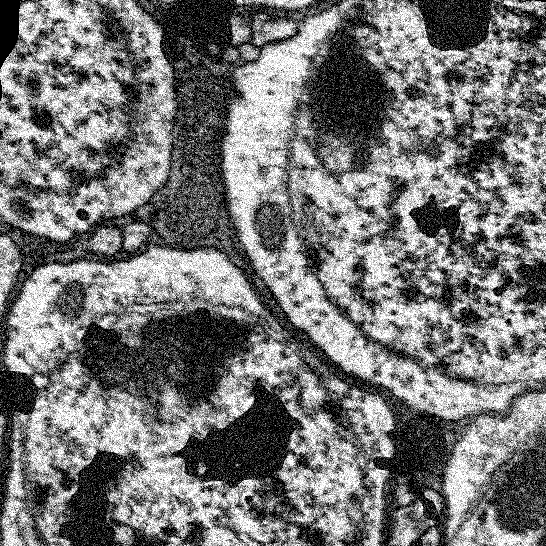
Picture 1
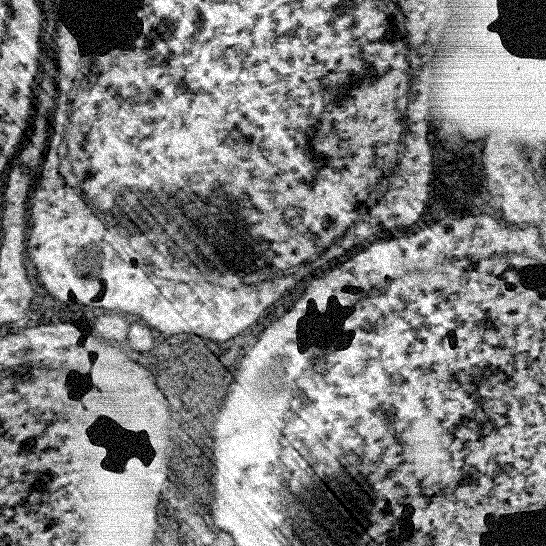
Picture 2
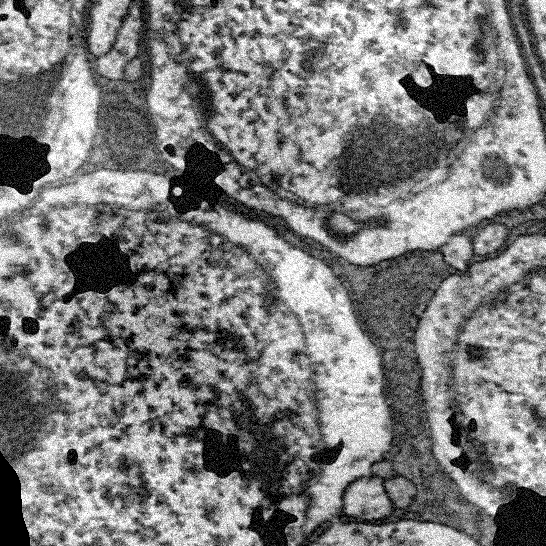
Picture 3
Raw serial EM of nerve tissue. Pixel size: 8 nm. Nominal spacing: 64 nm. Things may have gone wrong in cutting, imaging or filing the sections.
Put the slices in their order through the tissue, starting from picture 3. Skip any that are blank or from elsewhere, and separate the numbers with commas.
3, 2, 1

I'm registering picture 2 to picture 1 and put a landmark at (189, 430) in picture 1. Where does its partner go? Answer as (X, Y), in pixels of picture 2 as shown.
(226, 160)

